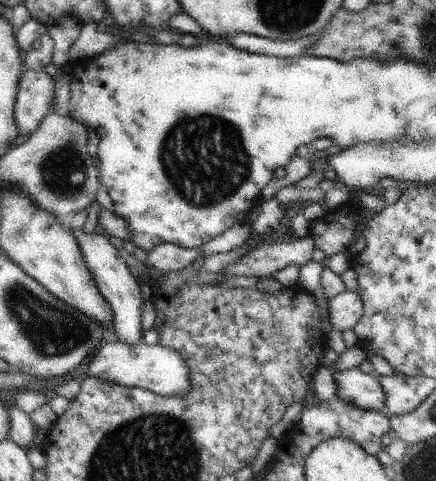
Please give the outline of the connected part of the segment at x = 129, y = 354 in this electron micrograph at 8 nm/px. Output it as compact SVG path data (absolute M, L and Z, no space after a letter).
M108 337L92 354L92 361L88 363L88 377L99 377L104 381L119 383L126 387L139 387L164 397L181 397L190 394L192 390L191 371L188 364L181 358L180 352L163 346L160 342L156 346L148 346L140 342L130 347Z

